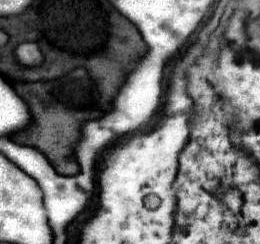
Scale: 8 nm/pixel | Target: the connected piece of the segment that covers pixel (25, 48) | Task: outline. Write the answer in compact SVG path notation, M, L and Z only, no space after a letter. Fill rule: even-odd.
M22 43L16 47L16 59L26 65L26 67L32 67L32 65L40 65L42 63L42 55L40 55L40 47L36 43Z

